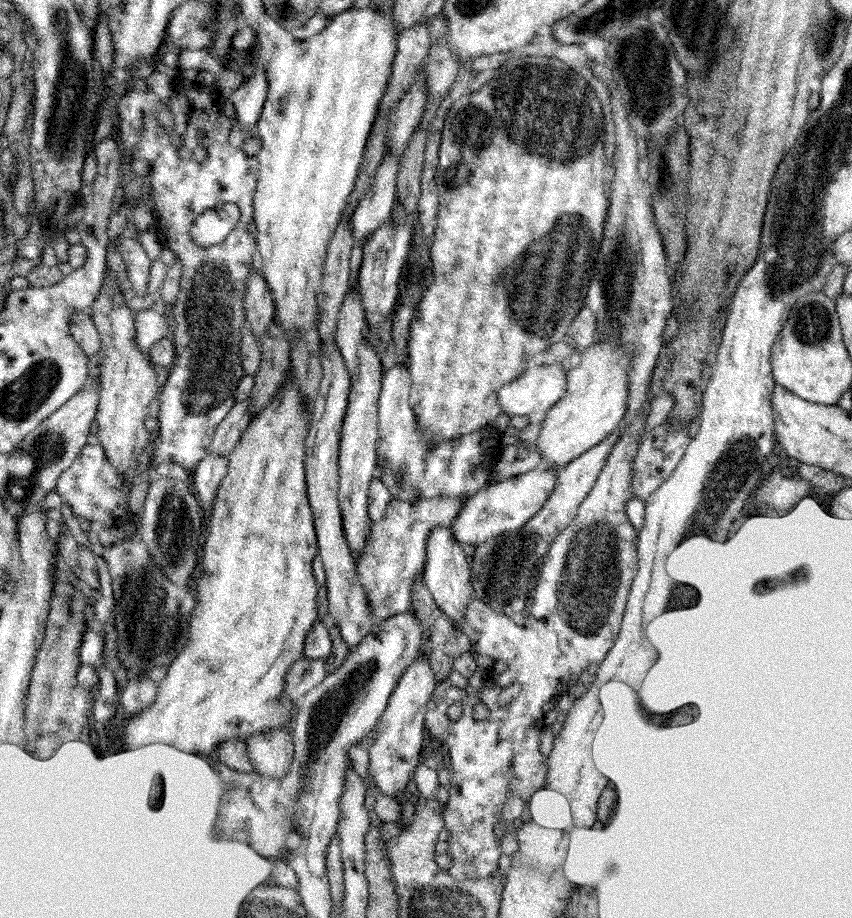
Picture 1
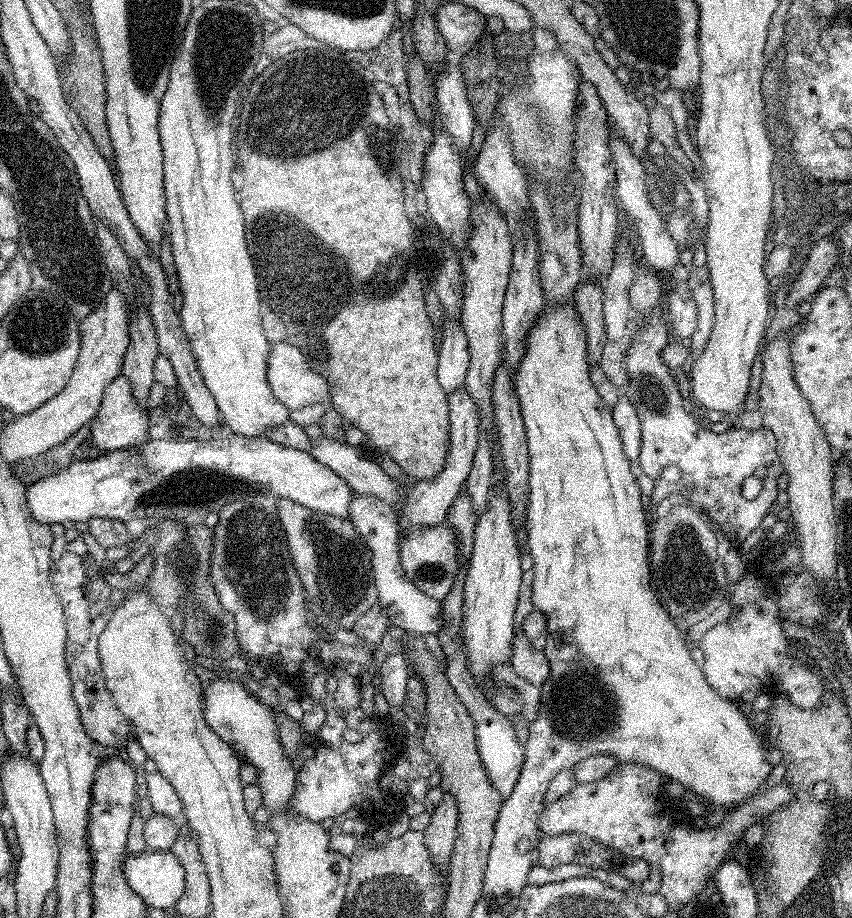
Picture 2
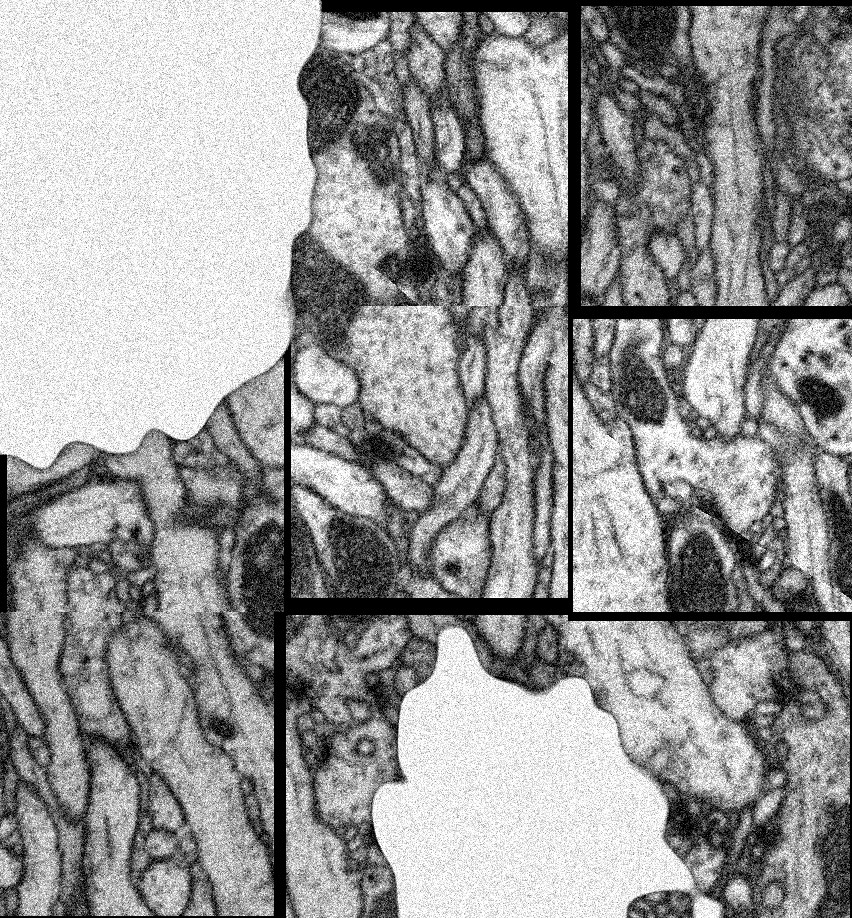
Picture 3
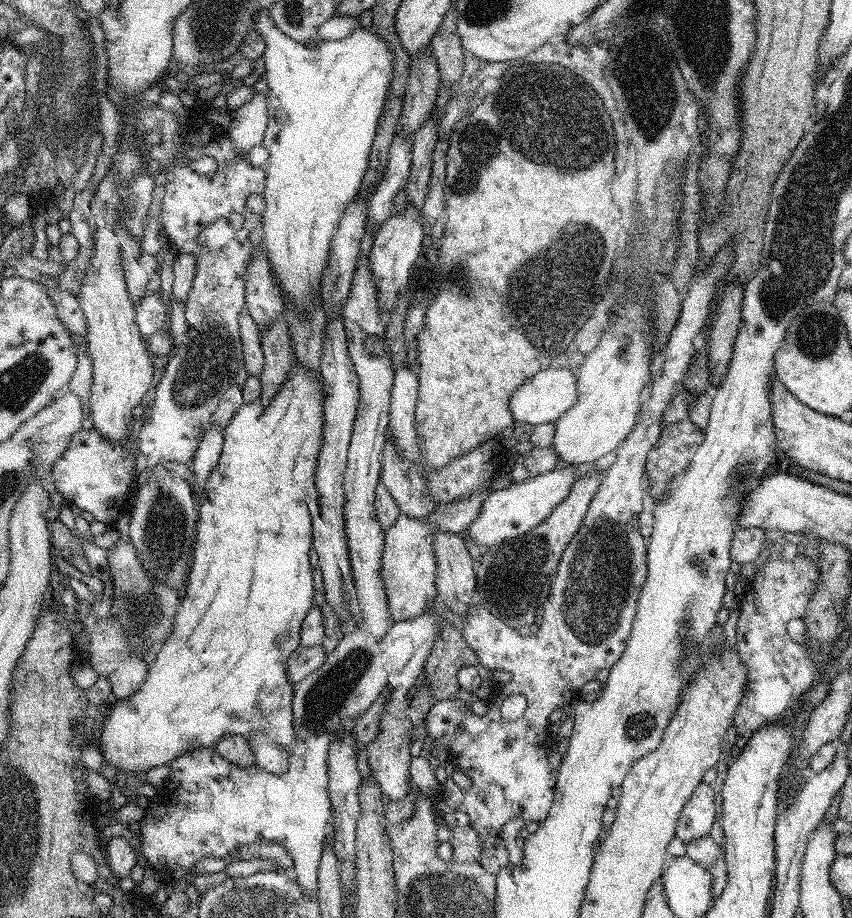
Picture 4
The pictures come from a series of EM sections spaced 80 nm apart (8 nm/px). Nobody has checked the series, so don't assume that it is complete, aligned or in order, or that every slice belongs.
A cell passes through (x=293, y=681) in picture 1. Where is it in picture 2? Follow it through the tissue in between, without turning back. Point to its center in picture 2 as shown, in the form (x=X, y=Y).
(x=532, y=665)

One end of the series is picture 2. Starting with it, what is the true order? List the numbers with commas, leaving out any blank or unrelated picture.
2, 3, 4, 1

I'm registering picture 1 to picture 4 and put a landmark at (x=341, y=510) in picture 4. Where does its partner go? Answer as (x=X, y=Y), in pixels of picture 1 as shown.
(x=335, y=500)

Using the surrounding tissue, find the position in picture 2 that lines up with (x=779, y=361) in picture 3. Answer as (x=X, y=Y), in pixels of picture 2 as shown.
(x=787, y=358)

